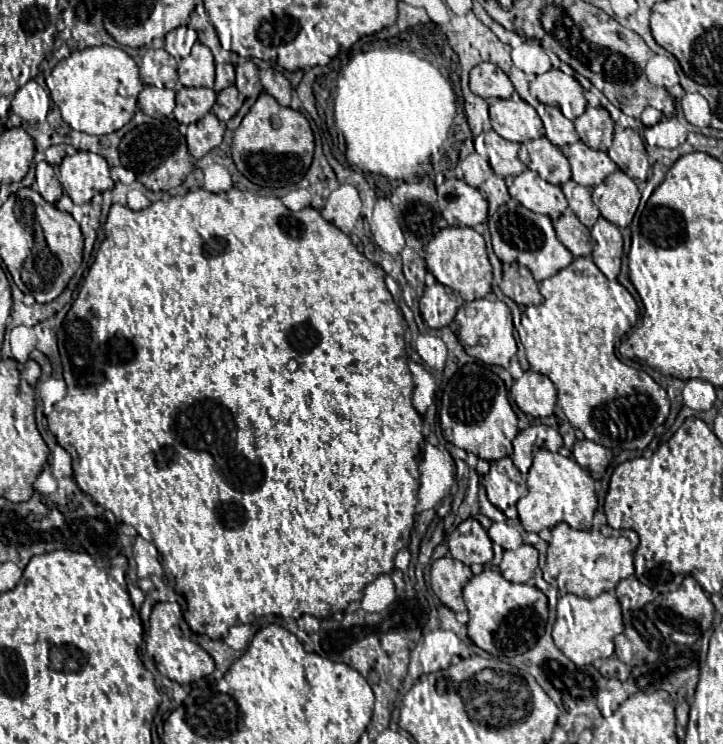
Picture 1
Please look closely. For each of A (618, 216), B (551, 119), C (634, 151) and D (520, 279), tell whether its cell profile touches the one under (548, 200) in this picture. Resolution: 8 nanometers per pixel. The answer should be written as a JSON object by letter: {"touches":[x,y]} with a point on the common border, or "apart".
{"A":"apart","B":"apart","C":"apart","D":"apart"}

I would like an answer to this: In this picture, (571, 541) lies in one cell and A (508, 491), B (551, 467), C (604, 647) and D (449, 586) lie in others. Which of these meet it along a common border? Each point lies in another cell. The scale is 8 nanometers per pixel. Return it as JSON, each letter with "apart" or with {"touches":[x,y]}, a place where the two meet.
{"A":"apart","B":{"touches":[570,526]},"C":{"touches":[587,597]},"D":"apart"}

